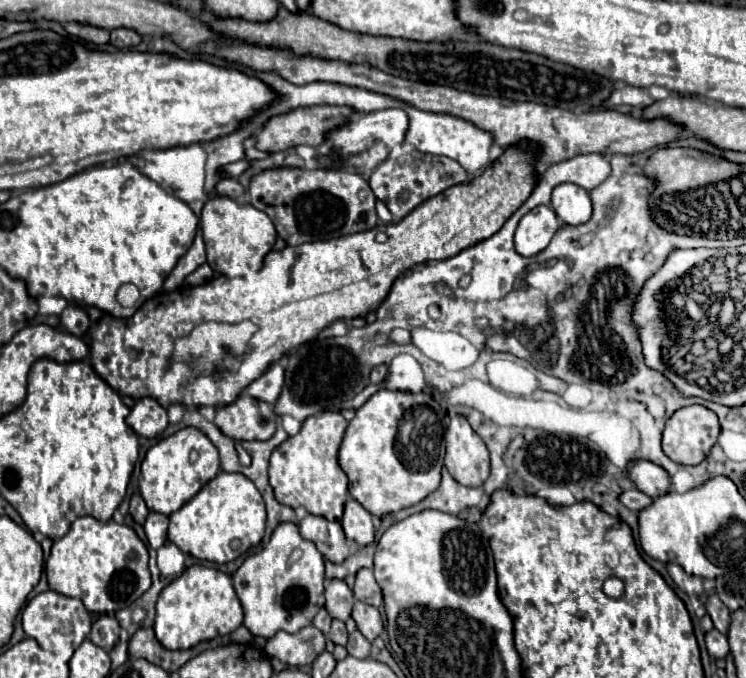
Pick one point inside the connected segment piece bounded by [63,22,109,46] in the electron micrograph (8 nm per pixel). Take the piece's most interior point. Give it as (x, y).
(98, 36)

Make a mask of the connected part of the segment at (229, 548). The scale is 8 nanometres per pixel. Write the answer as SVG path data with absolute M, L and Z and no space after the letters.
M219 472L197 496L173 512L169 540L199 560L227 564L261 544L265 532L265 502L255 484L243 474Z

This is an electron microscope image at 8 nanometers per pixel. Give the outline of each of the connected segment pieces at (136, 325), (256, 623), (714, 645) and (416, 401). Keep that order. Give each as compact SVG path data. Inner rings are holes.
M511 146L503 152L499 162L475 180L429 198L399 224L383 226L383 242L377 242L379 228L373 228L337 240L285 246L279 252L271 250L263 260L263 268L253 276L219 276L201 286L181 286L175 292L159 292L131 318L121 320L105 314L89 328L89 362L113 390L135 400L151 396L163 408L171 404L197 408L229 406L269 364L275 364L281 356L305 342L315 340L319 332L333 322L353 320L377 310L397 276L403 276L417 264L451 258L463 248L493 236L529 198L533 186L533 156L525 146ZM209 320L219 324L251 320L259 326L259 332L249 342L251 352L237 356L239 364L235 364L235 368L207 376L189 362L175 360L173 348L177 338L187 336L197 324Z
M281 524L263 546L261 552L245 558L241 568L231 576L235 592L245 610L245 626L253 636L273 638L279 630L289 634L299 632L301 628L313 622L313 616L323 608L323 580L325 580L325 562L321 552L313 542L301 538L295 524Z
M711 630L705 634L705 644L707 644L707 652L713 660L717 658L725 658L729 654L729 644L727 638L719 632L719 630Z
M375 392L349 422L341 448L339 466L349 478L349 494L369 514L385 516L401 508L419 504L437 490L443 468L439 452L445 432L445 410L439 402L421 392Z

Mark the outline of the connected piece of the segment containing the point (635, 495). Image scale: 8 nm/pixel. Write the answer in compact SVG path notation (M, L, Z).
M635 488L633 490L623 490L621 496L619 496L619 500L621 500L621 504L625 504L633 512L637 512L637 510L641 510L641 508L645 508L645 506L651 504L651 496L643 494L643 492L635 490Z

